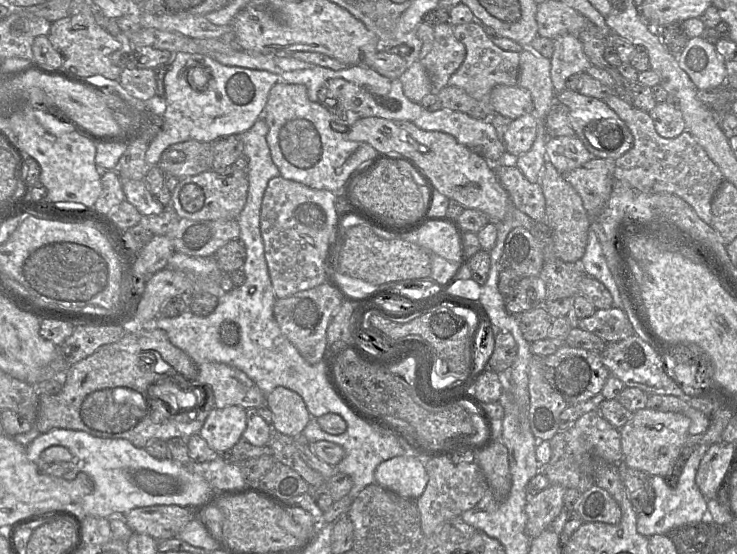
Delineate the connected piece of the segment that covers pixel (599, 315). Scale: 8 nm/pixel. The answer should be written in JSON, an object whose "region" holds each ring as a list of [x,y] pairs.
{"region":[[[614,306],[597,309],[592,316],[575,320],[575,326],[598,336],[605,343],[616,342],[634,334],[626,313]]]}

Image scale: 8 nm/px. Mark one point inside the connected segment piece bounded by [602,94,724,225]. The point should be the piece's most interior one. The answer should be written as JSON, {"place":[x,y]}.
{"place":[680,166]}

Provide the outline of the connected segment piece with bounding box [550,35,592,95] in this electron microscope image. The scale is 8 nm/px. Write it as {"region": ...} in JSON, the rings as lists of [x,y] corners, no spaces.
{"region":[[[561,35],[553,40],[554,52],[550,58],[551,80],[555,94],[558,95],[566,89],[566,80],[573,74],[584,73],[592,65],[583,51],[581,41],[572,35]]]}

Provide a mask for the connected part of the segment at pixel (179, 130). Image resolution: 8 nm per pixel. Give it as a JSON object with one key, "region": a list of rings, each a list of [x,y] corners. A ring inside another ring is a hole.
{"region":[[[198,53],[173,54],[169,71],[164,78],[165,110],[160,132],[150,141],[145,153],[149,166],[157,166],[162,153],[171,145],[195,140],[212,143],[233,134],[242,134],[262,118],[270,89],[278,83],[277,74],[264,71],[226,66],[213,57]],[[203,66],[209,73],[209,81],[203,90],[195,90],[186,78],[187,71]]]}

